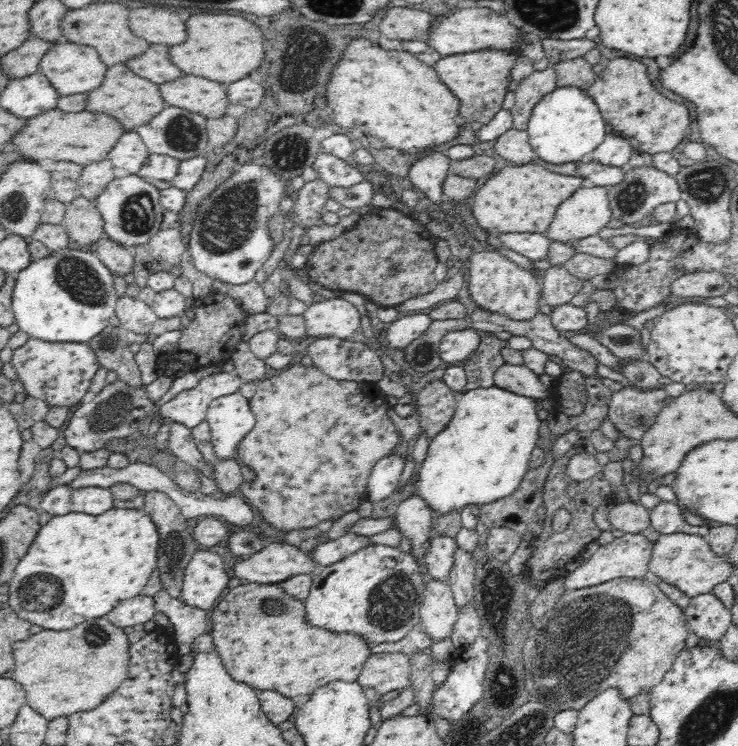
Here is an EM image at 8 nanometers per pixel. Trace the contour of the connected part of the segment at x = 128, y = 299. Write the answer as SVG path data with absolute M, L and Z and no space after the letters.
M128 294L117 300L115 312L121 326L136 334L149 333L153 324L159 319L151 306L146 305L138 296Z

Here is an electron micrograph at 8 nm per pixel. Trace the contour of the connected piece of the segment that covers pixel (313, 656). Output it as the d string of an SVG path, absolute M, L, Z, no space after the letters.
M279 583L241 584L222 596L218 606L212 608L213 650L220 656L224 668L236 682L250 684L258 690L276 690L286 698L300 694L312 694L316 688L332 681L354 682L360 676L362 667L372 654L371 647L358 635L332 633L312 628L304 618L304 602L284 593Z

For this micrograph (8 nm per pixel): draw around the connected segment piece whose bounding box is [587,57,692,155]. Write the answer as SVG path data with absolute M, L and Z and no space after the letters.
M626 57L610 59L594 84L587 90L598 105L605 122L616 134L621 134L634 151L650 155L671 153L690 133L690 113L686 104L668 99L656 92L643 63Z

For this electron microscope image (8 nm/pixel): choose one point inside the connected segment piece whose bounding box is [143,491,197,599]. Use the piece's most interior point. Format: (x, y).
(176, 547)

